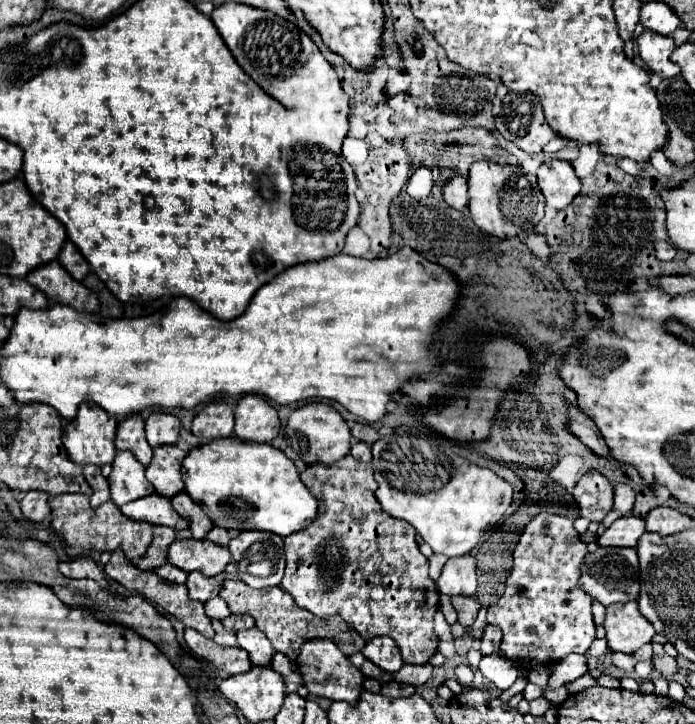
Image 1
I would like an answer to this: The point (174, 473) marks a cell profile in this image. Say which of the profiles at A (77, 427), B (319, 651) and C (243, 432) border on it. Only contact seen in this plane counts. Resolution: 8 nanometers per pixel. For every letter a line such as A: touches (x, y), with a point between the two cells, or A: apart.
A: apart
B: apart
C: apart

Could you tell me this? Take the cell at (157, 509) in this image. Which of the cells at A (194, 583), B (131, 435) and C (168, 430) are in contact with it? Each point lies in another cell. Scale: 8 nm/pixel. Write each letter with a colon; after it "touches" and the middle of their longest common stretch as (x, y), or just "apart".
A: apart
B: apart
C: apart

